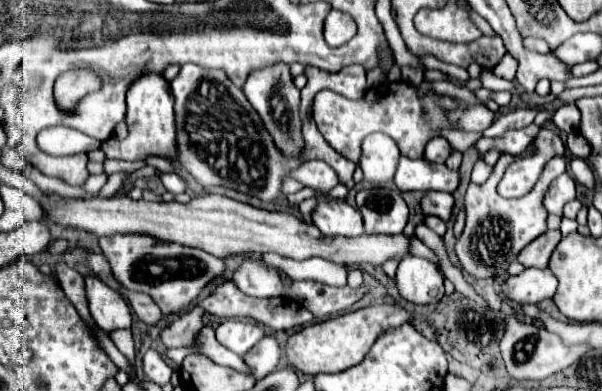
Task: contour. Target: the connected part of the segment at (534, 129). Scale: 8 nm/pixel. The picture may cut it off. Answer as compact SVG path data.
M532 123L520 130L509 130L498 139L482 137L480 141L476 141L476 147L480 153L486 153L486 151L496 148L501 154L519 155L532 143L532 139L536 137L538 131L540 131L540 127Z

